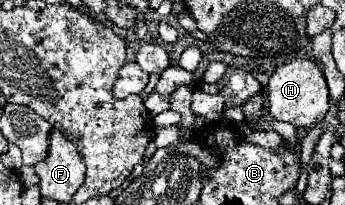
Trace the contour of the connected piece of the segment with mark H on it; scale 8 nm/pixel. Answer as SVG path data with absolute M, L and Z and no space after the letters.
M294 59L276 69L268 83L268 99L270 99L270 115L276 121L292 123L294 127L312 129L316 123L324 121L328 113L328 87L320 73L320 67L310 59Z

